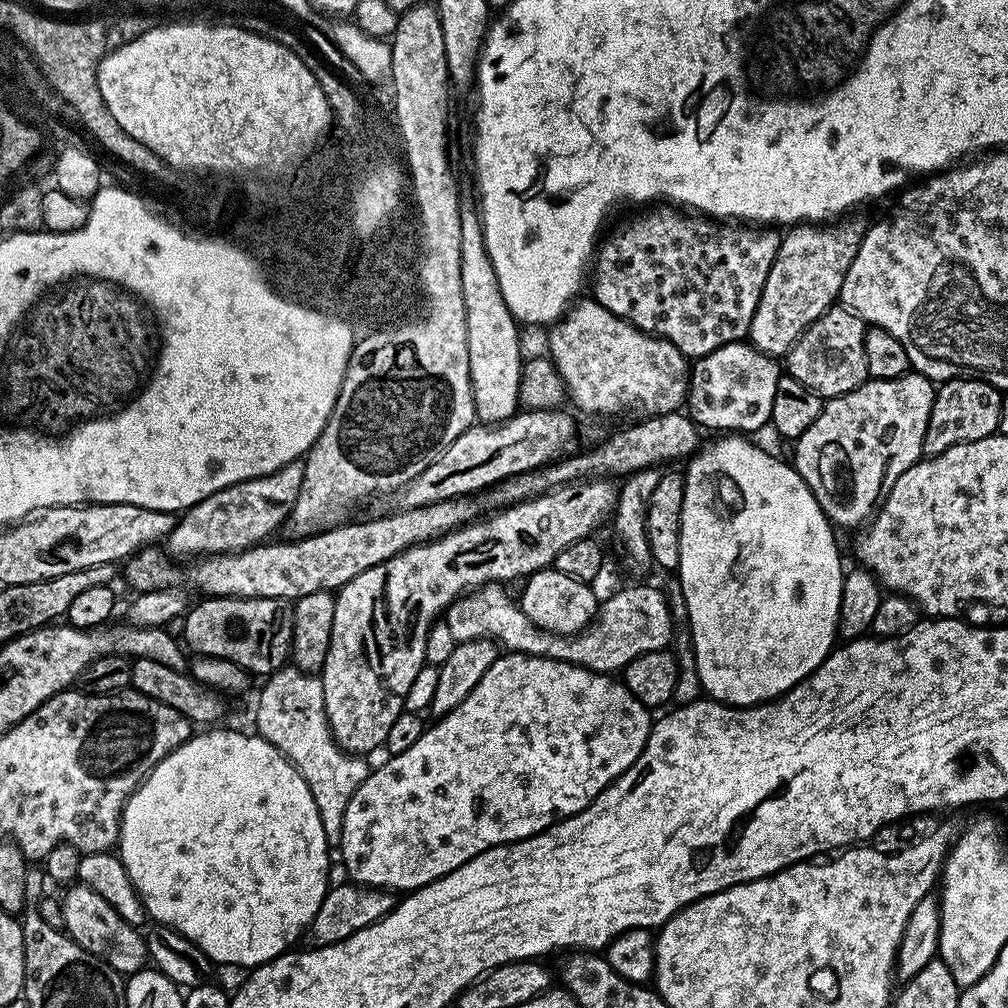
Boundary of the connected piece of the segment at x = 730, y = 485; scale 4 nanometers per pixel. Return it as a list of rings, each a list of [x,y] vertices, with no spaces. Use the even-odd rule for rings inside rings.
[[[724,434],[716,440],[713,444],[705,443],[687,461],[686,467],[683,469],[682,475],[684,478],[684,497],[682,498],[682,522],[680,523],[680,567],[678,569],[678,579],[680,581],[680,592],[684,596],[686,602],[686,610],[688,611],[688,619],[686,621],[687,631],[692,637],[692,653],[696,656],[696,663],[694,667],[698,670],[698,678],[702,678],[702,686],[705,693],[711,699],[720,701],[721,704],[730,704],[737,708],[748,708],[751,704],[765,704],[768,700],[774,700],[781,696],[783,692],[788,692],[794,686],[798,686],[803,680],[807,680],[810,673],[818,670],[818,666],[822,666],[824,659],[830,655],[834,645],[838,640],[838,625],[840,622],[840,603],[844,597],[844,573],[846,571],[845,565],[840,565],[840,548],[836,545],[836,536],[833,525],[830,523],[824,511],[821,510],[820,504],[814,498],[814,494],[806,486],[804,479],[797,474],[795,467],[791,463],[783,464],[776,456],[771,456],[764,448],[759,448],[756,444],[751,444],[749,437],[744,434]]]

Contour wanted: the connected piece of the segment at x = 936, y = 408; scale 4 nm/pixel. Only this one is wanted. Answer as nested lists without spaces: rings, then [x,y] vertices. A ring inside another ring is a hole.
[[[958,376],[955,380],[943,381],[936,388],[936,397],[930,410],[928,429],[922,442],[923,455],[937,456],[942,454],[942,450],[950,450],[950,446],[997,435],[1001,414],[1001,389],[970,376]]]

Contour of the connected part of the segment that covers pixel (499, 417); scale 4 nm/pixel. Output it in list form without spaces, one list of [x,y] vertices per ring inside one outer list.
[[[461,207],[460,229],[462,230],[462,298],[466,302],[466,338],[470,346],[470,382],[476,403],[476,415],[483,423],[503,424],[511,416],[515,416],[521,407],[522,355],[520,356],[519,332],[521,329],[502,298],[502,290],[498,286],[498,278],[490,262],[490,254],[484,245],[484,226],[479,211],[475,207]]]

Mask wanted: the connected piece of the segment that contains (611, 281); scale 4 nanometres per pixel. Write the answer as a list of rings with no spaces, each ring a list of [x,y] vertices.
[[[672,206],[641,212],[644,213],[633,220],[622,221],[613,230],[612,237],[599,245],[594,256],[596,285],[591,295],[618,318],[652,336],[669,340],[689,358],[710,355],[719,347],[743,341],[779,252],[781,237],[760,226],[725,226],[700,214],[685,214]]]

